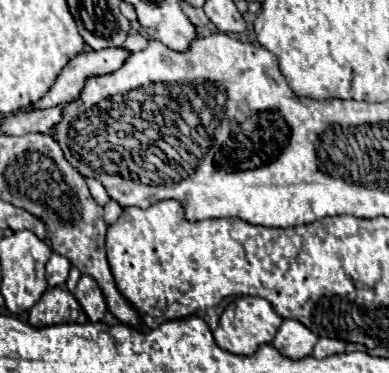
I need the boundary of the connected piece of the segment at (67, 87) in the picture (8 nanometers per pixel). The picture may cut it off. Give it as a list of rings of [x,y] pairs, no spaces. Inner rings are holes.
[[[120,47],[78,53],[74,59],[68,61],[68,65],[58,75],[56,83],[50,87],[50,91],[42,99],[38,99],[32,105],[32,109],[50,109],[50,107],[76,99],[88,77],[114,73],[116,69],[120,69],[120,65],[126,61],[126,57],[128,57],[128,51],[120,49]]]

